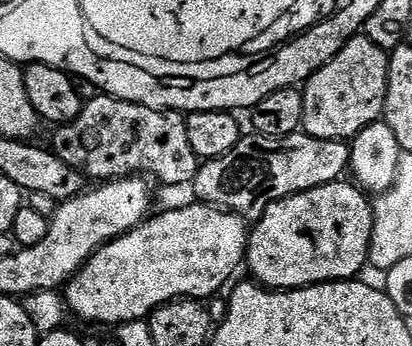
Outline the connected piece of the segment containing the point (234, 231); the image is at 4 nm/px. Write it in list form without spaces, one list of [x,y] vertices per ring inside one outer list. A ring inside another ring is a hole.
[[[198,201],[191,202],[190,207],[177,207],[174,211],[165,211],[162,215],[154,214],[152,217],[146,218],[144,223],[137,224],[136,227],[130,228],[123,235],[118,235],[116,239],[102,244],[96,251],[90,255],[89,259],[82,264],[81,268],[75,275],[68,280],[65,291],[65,303],[78,315],[81,319],[94,319],[97,323],[113,323],[112,325],[120,325],[123,323],[135,323],[144,320],[157,307],[163,306],[164,303],[171,303],[174,299],[196,299],[198,301],[208,300],[208,295],[213,295],[229,278],[233,275],[233,270],[237,266],[242,266],[245,259],[245,249],[247,246],[247,223],[240,214],[234,214],[229,210],[221,210],[220,207],[210,206],[208,203]]]

